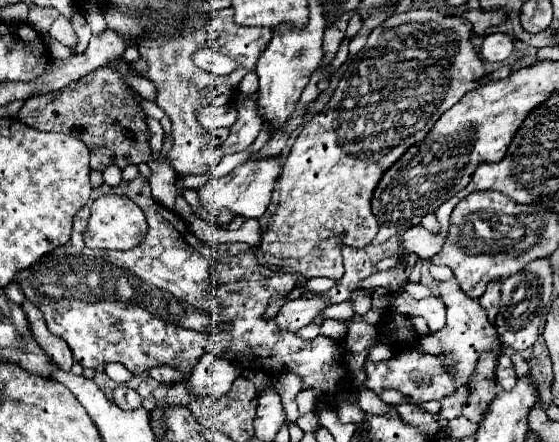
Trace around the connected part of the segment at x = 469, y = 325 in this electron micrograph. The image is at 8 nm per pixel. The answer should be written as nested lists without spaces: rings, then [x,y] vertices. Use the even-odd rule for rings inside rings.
[[[450,279],[450,281],[442,281],[438,283],[438,295],[442,297],[442,301],[446,303],[446,311],[448,311],[448,321],[446,321],[446,327],[438,333],[432,333],[432,335],[424,335],[420,337],[418,341],[418,351],[422,353],[446,353],[448,357],[454,357],[458,359],[458,365],[456,365],[456,375],[452,375],[454,381],[460,381],[462,385],[468,385],[468,379],[472,377],[472,371],[476,369],[476,359],[482,351],[498,351],[498,335],[496,335],[496,329],[492,327],[492,323],[488,321],[486,317],[486,311],[480,307],[478,301],[470,299],[462,287],[458,285],[456,279]]]

